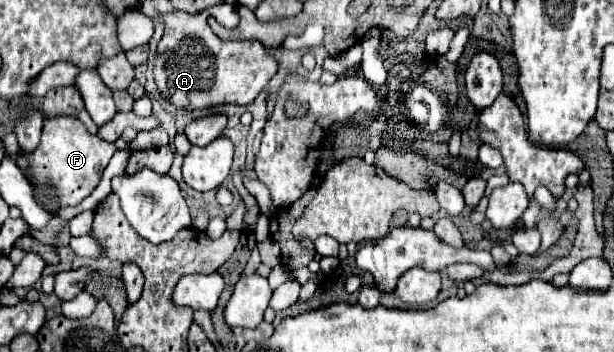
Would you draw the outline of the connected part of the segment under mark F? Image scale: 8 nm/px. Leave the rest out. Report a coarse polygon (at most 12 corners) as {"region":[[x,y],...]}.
{"region":[[75,116],[45,122],[25,158],[59,206],[97,188],[115,150]]}

